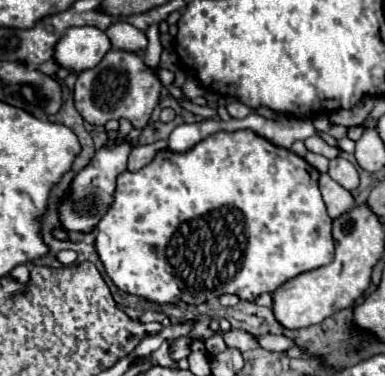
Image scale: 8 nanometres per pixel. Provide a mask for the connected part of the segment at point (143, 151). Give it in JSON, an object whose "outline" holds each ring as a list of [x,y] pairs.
{"outline":[[[158,140],[154,144],[148,144],[148,146],[134,146],[132,152],[130,152],[130,158],[128,158],[128,168],[132,172],[136,172],[138,168],[146,166],[152,158],[154,158],[154,152],[158,150],[164,150],[168,146],[166,140]]]}

